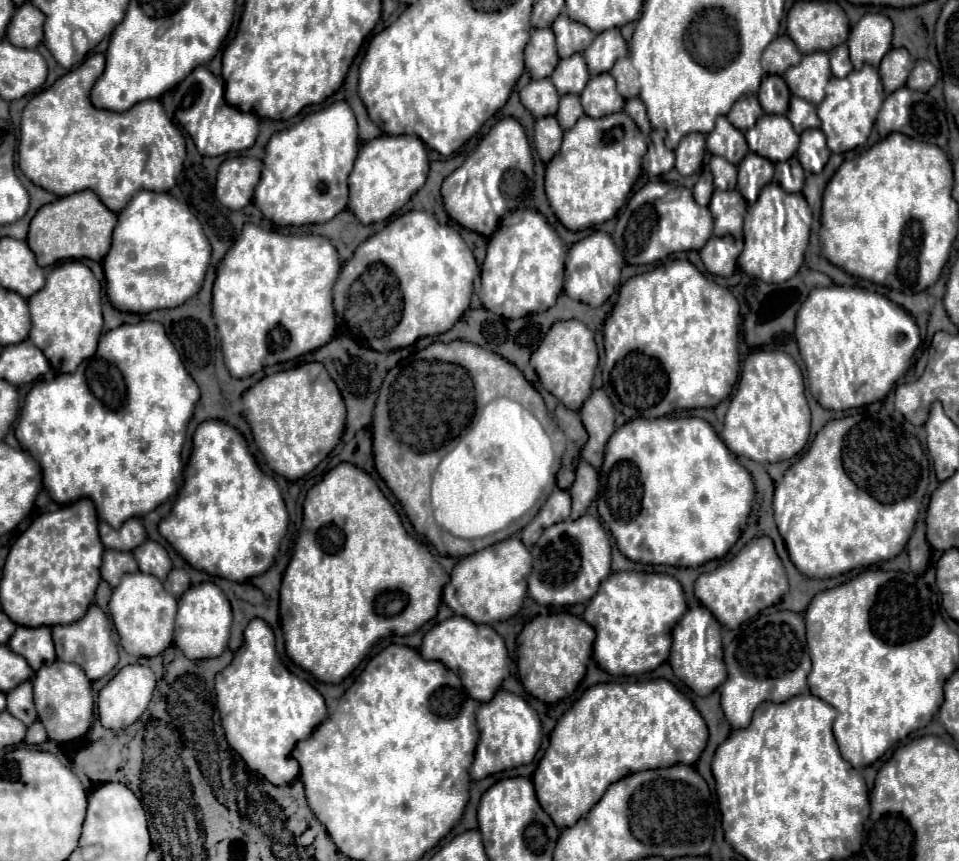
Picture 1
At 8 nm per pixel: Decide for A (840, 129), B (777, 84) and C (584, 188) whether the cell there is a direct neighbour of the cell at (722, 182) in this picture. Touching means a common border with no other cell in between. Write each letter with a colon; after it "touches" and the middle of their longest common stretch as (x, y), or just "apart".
A: apart
B: apart
C: apart

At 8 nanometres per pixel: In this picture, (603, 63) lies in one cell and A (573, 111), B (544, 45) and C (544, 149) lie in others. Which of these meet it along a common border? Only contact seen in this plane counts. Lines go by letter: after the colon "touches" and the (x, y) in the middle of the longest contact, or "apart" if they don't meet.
A: apart
B: apart
C: apart

